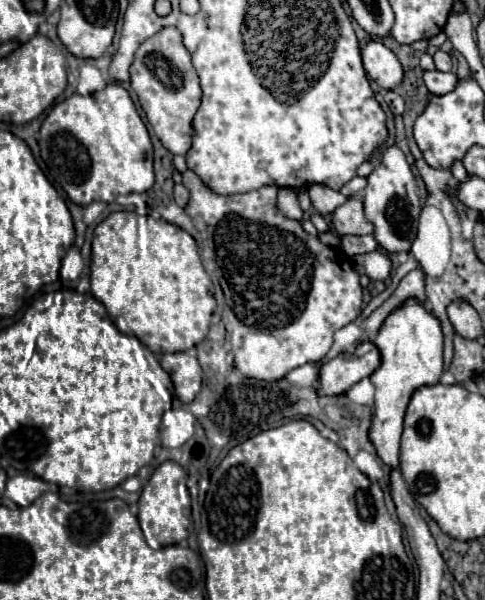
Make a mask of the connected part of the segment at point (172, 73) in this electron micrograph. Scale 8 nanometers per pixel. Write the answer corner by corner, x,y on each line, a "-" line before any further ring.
165,27
139,45
131,65
131,87
137,91
147,121
161,143
173,155
185,155
193,145
195,131
191,123
201,107
201,85
191,63
191,53
185,49
181,33
175,27

